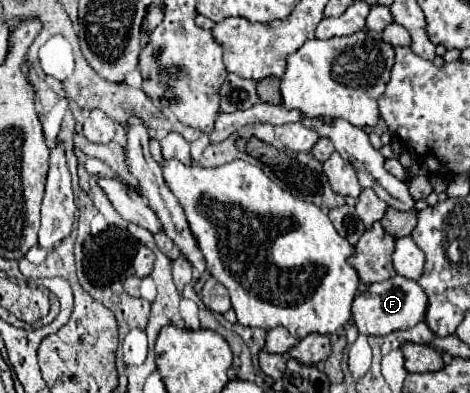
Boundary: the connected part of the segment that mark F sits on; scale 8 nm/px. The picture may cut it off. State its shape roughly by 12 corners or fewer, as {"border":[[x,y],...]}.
{"border":[[396,274],[352,304],[360,334],[384,336],[424,320],[428,296]]}

